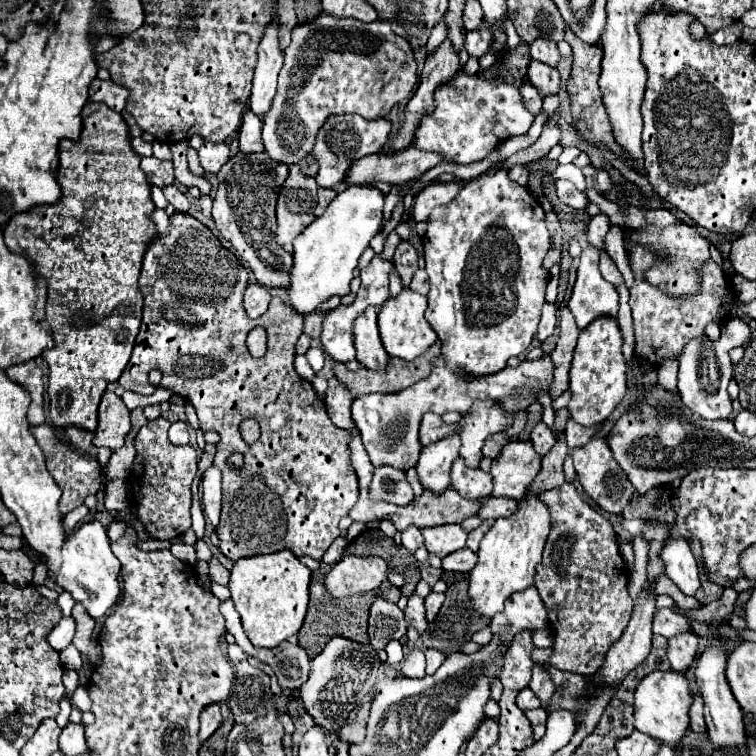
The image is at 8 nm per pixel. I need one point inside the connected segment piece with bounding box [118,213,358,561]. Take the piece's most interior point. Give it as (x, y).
(296, 483)

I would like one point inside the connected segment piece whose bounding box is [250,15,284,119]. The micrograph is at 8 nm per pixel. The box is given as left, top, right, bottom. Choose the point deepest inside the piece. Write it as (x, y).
(270, 58)

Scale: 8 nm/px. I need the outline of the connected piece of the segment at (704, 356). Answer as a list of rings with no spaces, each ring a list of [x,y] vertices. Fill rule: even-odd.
[[[726,319],[722,325],[722,333],[718,341],[710,341],[708,337],[696,337],[690,339],[680,357],[680,369],[678,369],[678,393],[682,395],[682,401],[688,409],[694,409],[694,413],[702,415],[704,419],[728,419],[732,413],[732,403],[728,397],[728,383],[734,375],[734,365],[730,361],[728,351],[732,347],[740,347],[750,339],[750,327],[740,319]],[[688,351],[696,351],[688,355]]]

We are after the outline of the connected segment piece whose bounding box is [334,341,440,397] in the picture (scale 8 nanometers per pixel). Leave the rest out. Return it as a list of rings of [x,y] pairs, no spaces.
[[[436,341],[422,357],[416,357],[414,361],[398,361],[396,357],[390,357],[384,371],[370,371],[364,367],[350,371],[344,363],[336,363],[334,373],[352,391],[354,397],[368,393],[396,393],[424,379],[430,373],[438,353],[440,345]]]

